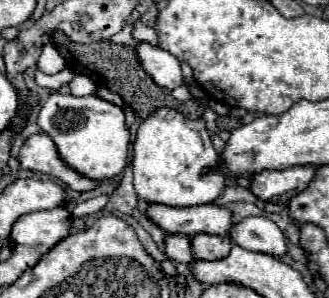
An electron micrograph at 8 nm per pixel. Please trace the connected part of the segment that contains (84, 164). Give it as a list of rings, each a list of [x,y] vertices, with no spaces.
[[[53,93],[41,107],[37,125],[47,133],[65,165],[75,169],[87,179],[105,181],[117,177],[127,163],[129,129],[125,129],[125,115],[121,107],[111,105],[97,95],[75,97]]]

